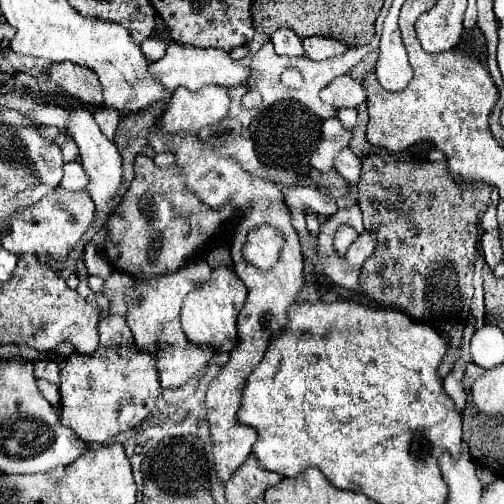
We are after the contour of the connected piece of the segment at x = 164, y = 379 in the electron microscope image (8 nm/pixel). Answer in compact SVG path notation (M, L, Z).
M173 319L173 321L165 323L161 327L161 331L157 333L157 369L159 369L161 387L169 387L169 389L181 387L189 379L197 377L209 365L213 355L215 355L213 347L209 347L209 345L193 345L185 337L179 319Z

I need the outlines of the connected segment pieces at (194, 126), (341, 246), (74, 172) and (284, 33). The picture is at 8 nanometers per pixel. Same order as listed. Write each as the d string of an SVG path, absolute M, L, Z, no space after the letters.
M205 85L199 91L177 89L161 117L165 131L187 131L197 135L199 129L225 119L229 111L229 93L219 85Z
M341 225L341 227L337 229L337 233L335 233L335 251L337 251L339 255L345 255L345 251L349 249L349 245L351 245L357 237L359 237L359 233L357 233L353 227Z
M77 161L65 163L61 187L69 189L69 191L77 191L77 189L85 189L87 183L89 183L89 177L85 177L85 169L81 163L77 163Z
M279 29L271 35L271 43L275 45L275 51L279 55L289 55L289 57L301 57L303 45L301 39L291 31L291 29Z

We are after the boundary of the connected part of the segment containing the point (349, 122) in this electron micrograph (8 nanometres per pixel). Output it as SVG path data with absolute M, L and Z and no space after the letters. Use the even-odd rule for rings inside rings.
M339 109L337 117L345 125L345 129L353 129L355 127L355 119L357 119L357 111L355 109Z

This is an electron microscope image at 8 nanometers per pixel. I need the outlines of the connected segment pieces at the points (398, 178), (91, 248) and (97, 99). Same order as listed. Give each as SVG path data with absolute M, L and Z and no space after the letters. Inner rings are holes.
M379 155L365 157L359 181L359 207L363 211L365 229L373 233L375 227L377 247L361 269L363 293L385 307L397 307L409 317L431 325L447 343L449 329L459 327L463 335L473 297L471 279L479 239L477 219L487 207L491 191L493 187L483 181L465 185L455 181L447 171L447 161L385 161Z
M89 243L85 247L83 261L85 261L85 267L91 275L99 275L99 277L105 279L113 273L113 265L109 265L109 259L105 257L105 253L95 243Z
M63 61L53 63L49 75L67 95L83 101L85 105L97 105L97 107L103 105L101 85L91 69Z

